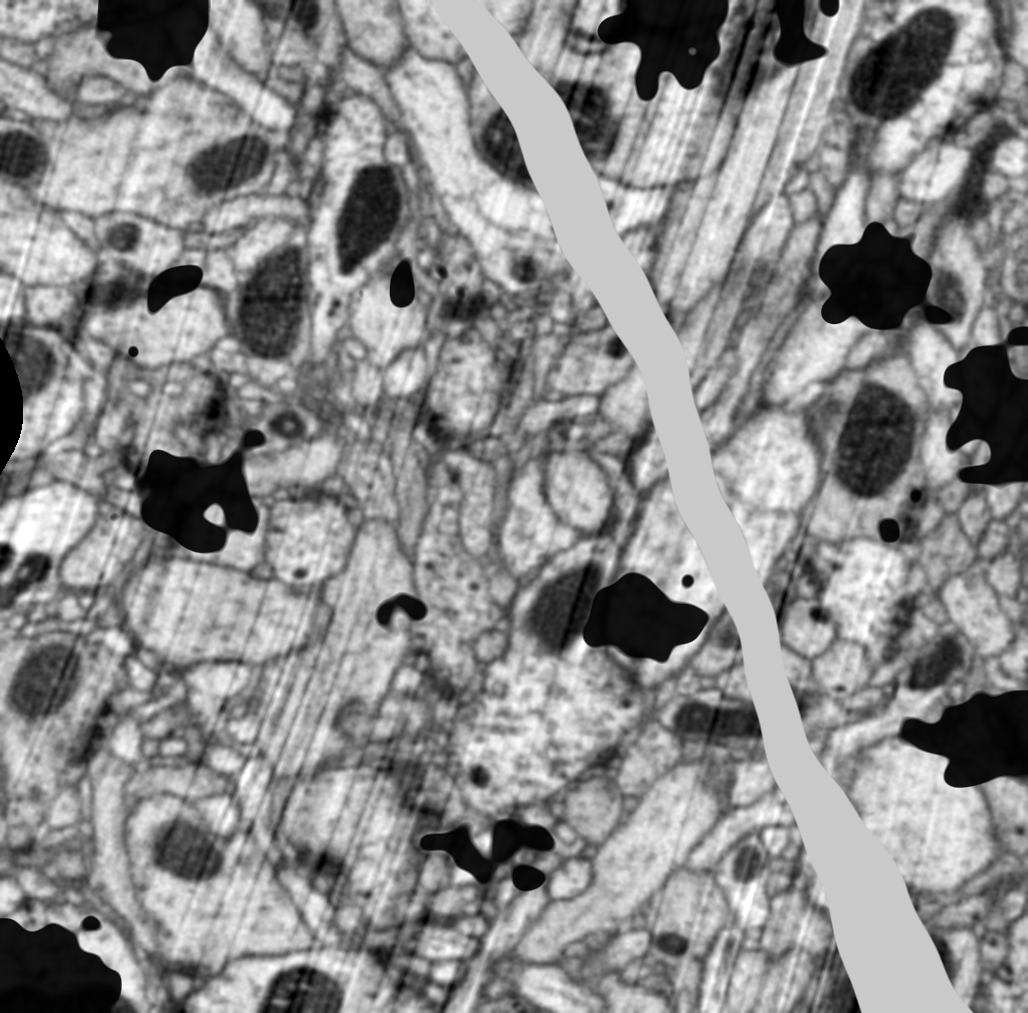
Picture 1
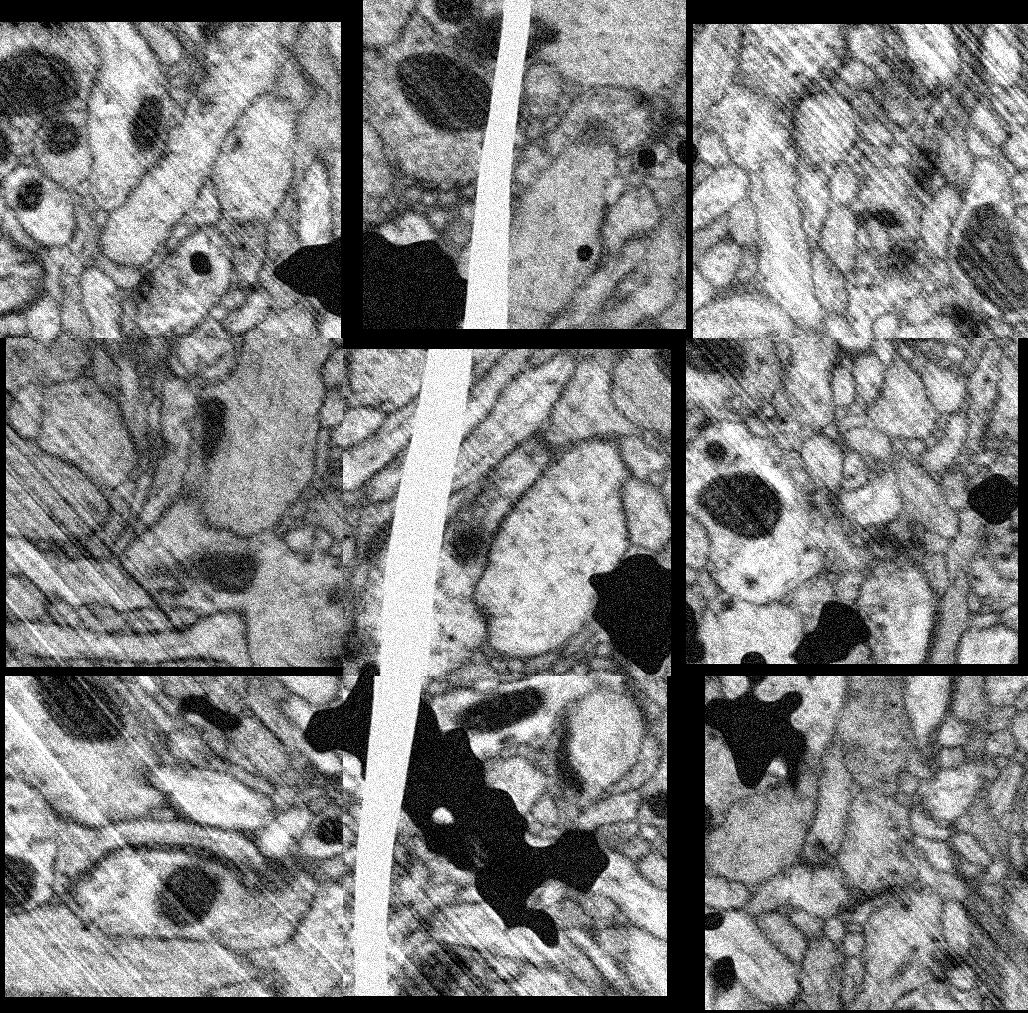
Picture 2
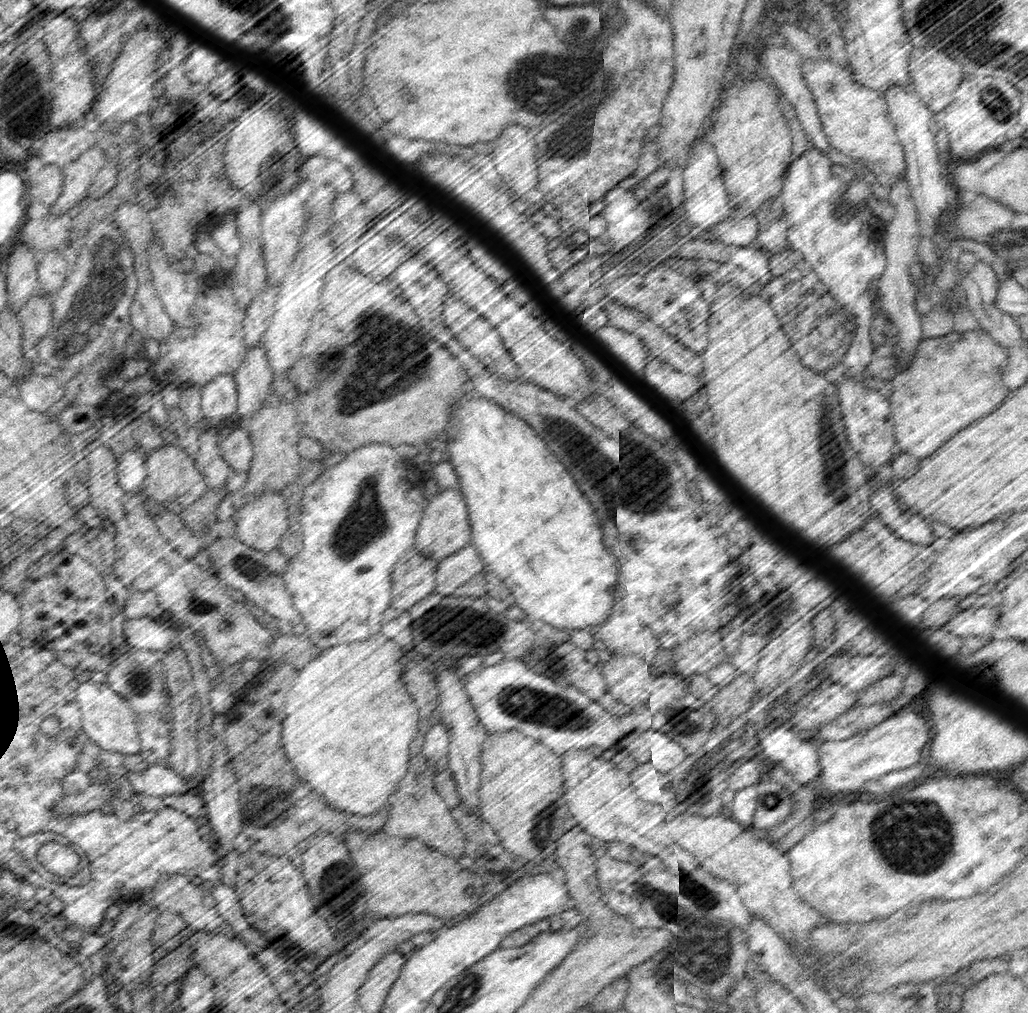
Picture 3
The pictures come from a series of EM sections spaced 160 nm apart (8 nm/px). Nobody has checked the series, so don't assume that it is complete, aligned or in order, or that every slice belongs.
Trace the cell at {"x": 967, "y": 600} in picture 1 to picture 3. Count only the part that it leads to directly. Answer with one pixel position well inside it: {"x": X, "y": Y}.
{"x": 262, "y": 522}

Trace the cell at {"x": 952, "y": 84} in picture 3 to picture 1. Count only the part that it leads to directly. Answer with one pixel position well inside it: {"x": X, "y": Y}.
{"x": 236, "y": 211}

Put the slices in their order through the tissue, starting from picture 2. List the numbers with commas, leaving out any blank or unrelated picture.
2, 3, 1

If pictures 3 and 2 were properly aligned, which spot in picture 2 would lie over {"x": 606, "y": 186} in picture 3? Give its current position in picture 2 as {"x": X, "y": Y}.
{"x": 428, "y": 184}

